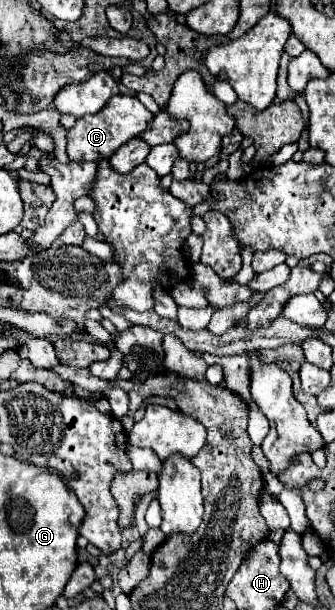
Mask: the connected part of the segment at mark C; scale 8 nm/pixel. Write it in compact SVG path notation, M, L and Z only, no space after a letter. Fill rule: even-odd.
M114 96L108 100L108 104L98 112L90 114L86 118L78 118L74 128L66 134L68 138L68 158L70 160L104 160L110 158L122 144L136 138L146 126L152 122L152 114L146 110L146 106L132 96Z

